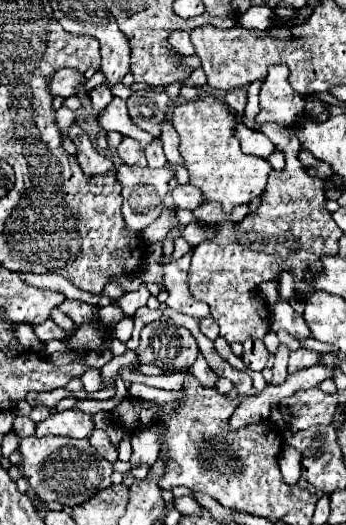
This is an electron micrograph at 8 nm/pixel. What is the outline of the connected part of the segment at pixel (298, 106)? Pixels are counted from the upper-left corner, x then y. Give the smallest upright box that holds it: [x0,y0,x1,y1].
[257,65,305,127]

